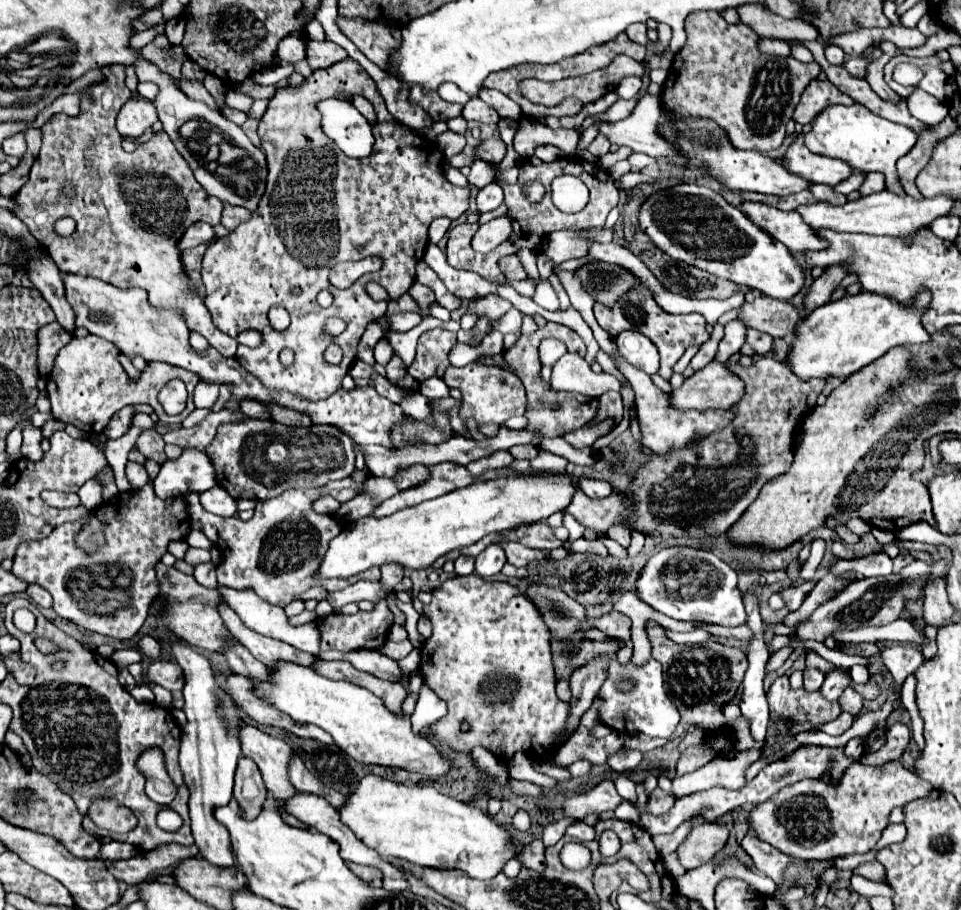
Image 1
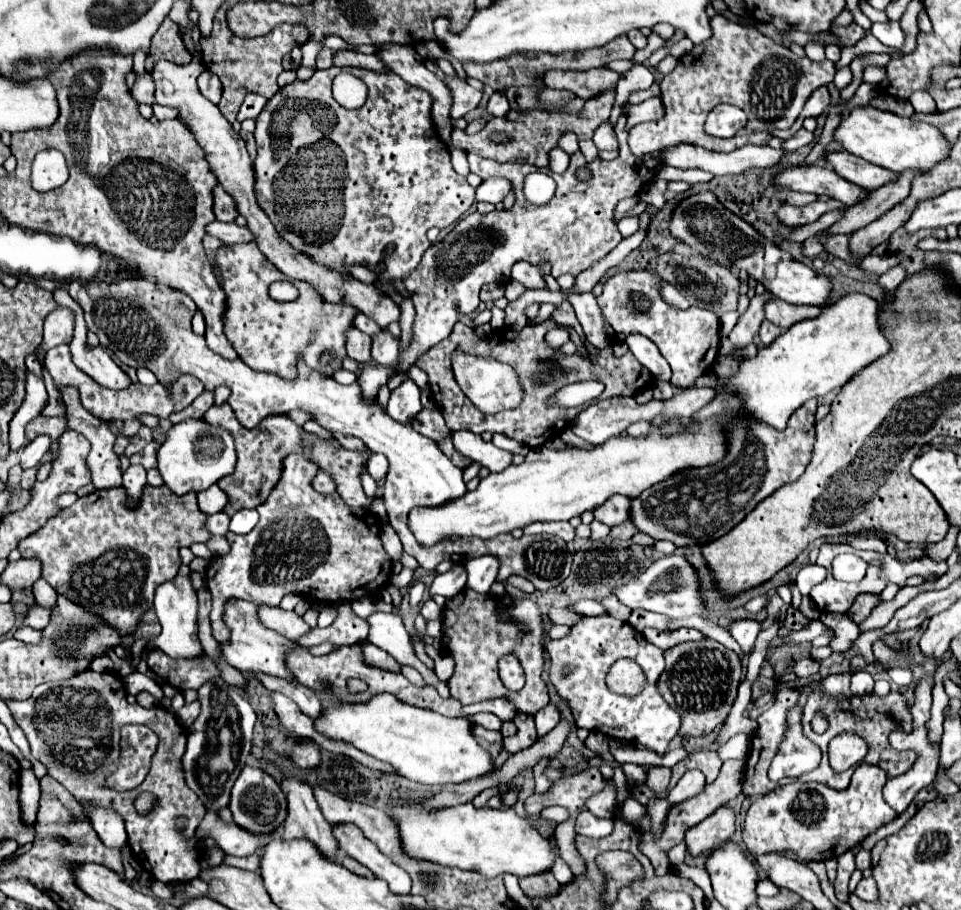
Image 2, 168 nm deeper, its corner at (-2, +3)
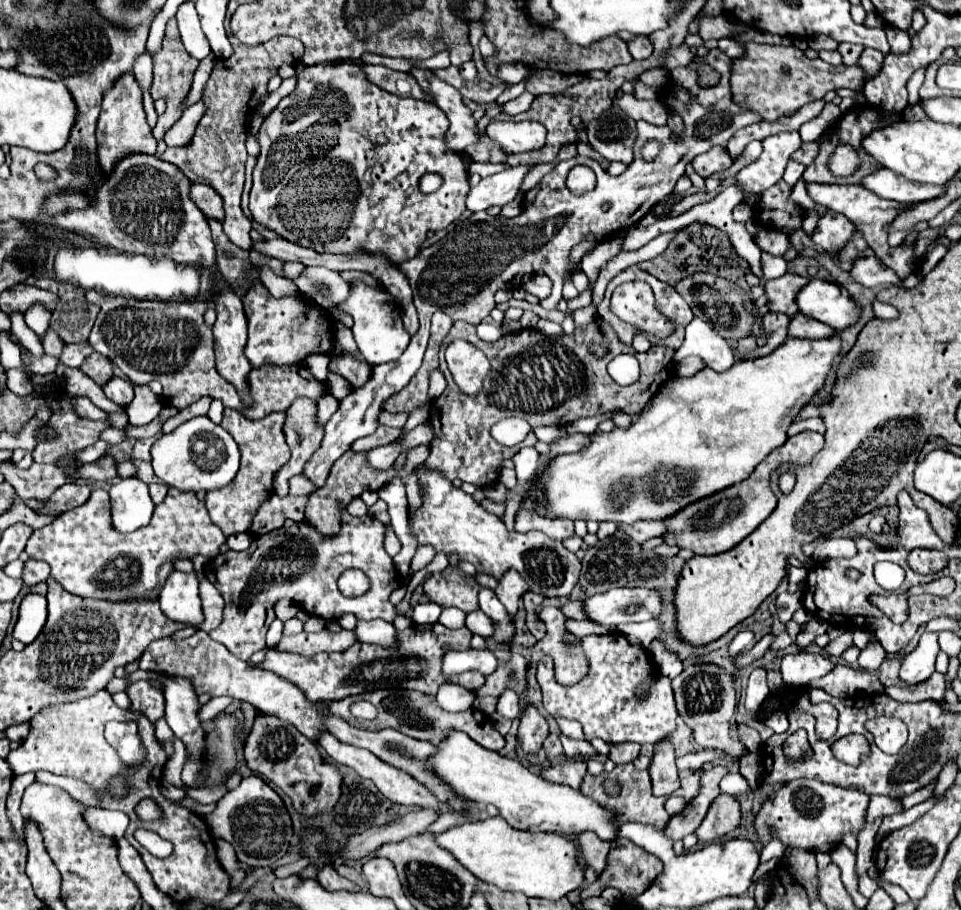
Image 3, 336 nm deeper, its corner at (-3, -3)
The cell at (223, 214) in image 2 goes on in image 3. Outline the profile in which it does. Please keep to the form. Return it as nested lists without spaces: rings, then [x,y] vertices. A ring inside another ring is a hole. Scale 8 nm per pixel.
[[[193,183],[191,197],[193,197],[193,203],[199,209],[203,209],[203,213],[207,217],[223,221],[223,203],[221,203],[221,197],[215,193],[215,189],[211,189],[209,185],[203,185],[203,183]]]

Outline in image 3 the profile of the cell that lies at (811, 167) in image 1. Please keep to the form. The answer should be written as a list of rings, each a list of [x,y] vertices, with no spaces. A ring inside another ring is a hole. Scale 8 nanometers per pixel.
[[[881,169],[881,171],[865,177],[863,187],[867,187],[869,191],[877,193],[883,199],[893,199],[893,201],[903,203],[903,205],[931,201],[931,199],[937,199],[945,193],[945,187],[907,181],[905,177],[889,171],[889,169]]]

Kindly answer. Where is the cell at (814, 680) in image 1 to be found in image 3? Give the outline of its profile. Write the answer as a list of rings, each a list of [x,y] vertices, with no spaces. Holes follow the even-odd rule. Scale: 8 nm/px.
[[[801,651],[801,653],[793,653],[793,655],[785,655],[783,657],[783,681],[787,685],[803,687],[811,679],[827,675],[833,667],[835,667],[835,663],[821,653]]]

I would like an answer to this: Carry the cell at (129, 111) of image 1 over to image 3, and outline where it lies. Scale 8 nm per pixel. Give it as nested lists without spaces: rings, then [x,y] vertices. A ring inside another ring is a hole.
[[[141,53],[137,59],[135,59],[135,65],[133,65],[133,73],[135,73],[135,79],[139,81],[141,89],[149,89],[151,87],[151,69],[153,69],[153,59],[149,53]]]

